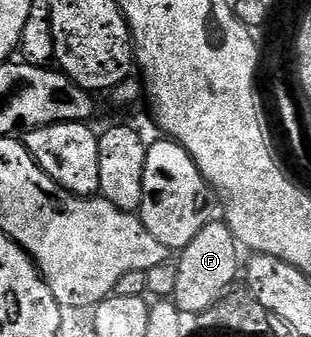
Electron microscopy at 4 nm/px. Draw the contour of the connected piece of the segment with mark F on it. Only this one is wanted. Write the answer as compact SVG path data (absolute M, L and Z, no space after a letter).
M211 220L204 226L203 231L191 240L191 244L180 253L177 260L177 274L175 292L172 301L183 314L201 313L211 307L232 286L236 276L238 278L239 244L228 225L223 220Z

